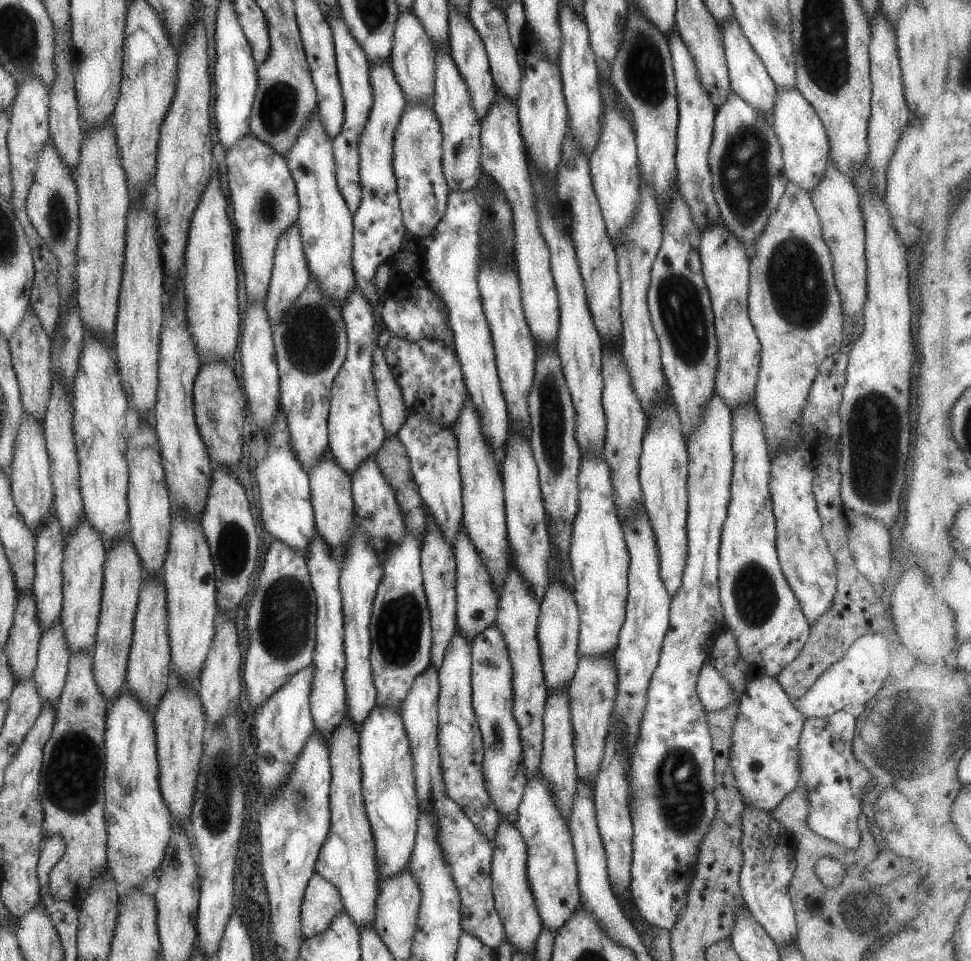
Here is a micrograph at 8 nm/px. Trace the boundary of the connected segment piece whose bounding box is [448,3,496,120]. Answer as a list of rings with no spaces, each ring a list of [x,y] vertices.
[[[448,3],[448,55],[457,67],[457,72],[461,75],[469,93],[470,107],[475,116],[482,119],[489,110],[490,105],[496,100],[494,82],[489,72],[486,50],[470,23],[467,14],[463,14],[459,9]]]

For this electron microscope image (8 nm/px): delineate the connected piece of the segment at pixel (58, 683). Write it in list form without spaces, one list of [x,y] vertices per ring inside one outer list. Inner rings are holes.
[[[60,622],[51,625],[40,634],[32,679],[42,704],[45,700],[56,706],[66,679],[69,657],[70,652]]]

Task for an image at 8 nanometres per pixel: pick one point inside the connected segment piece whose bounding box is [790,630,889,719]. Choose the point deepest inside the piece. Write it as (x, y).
(854, 678)

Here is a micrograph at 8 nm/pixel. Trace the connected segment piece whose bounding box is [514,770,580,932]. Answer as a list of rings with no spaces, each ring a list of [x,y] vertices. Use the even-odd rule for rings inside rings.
[[[539,770],[531,779],[526,780],[514,826],[523,837],[526,846],[527,884],[532,892],[542,928],[557,932],[579,906],[580,894],[568,824],[556,807],[554,798],[551,798],[548,783],[543,780]]]

